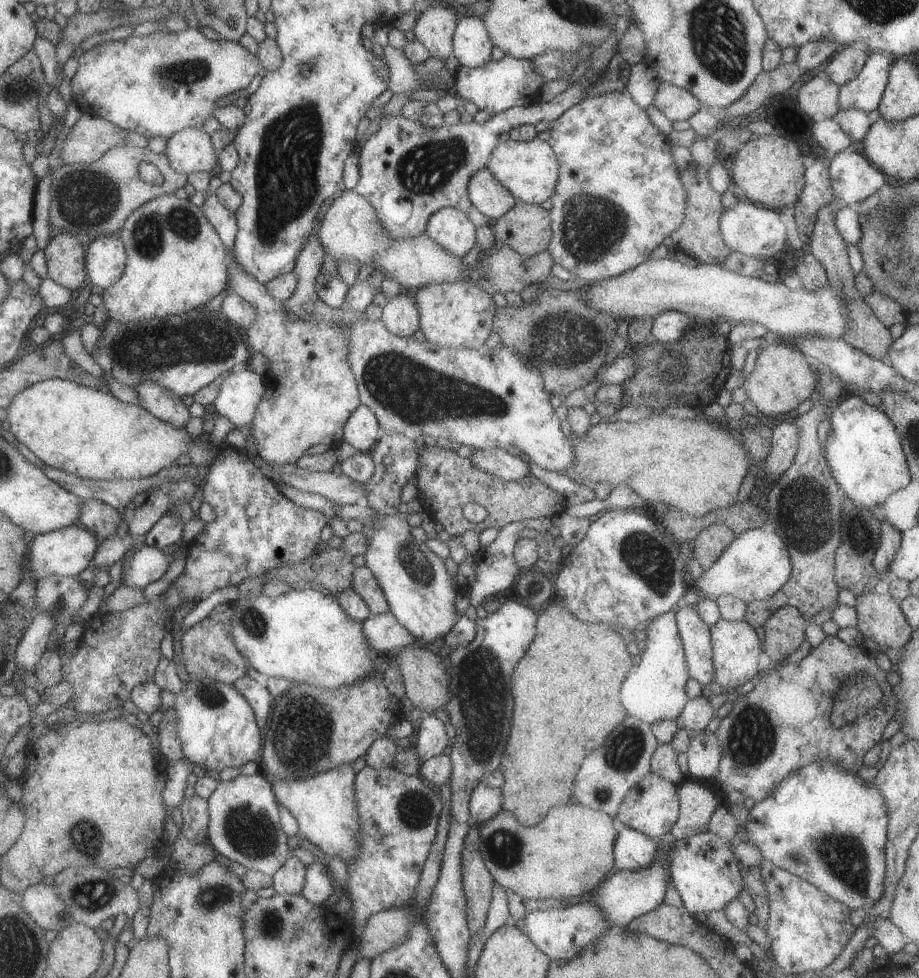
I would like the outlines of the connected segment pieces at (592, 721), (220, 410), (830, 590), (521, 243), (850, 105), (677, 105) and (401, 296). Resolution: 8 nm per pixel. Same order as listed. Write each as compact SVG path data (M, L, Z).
M550 601L547 607L536 616L536 629L534 639L531 641L529 648L523 653L523 656L517 661L515 670L511 674L511 690L513 690L513 722L511 722L511 732L509 732L509 742L505 748L505 754L502 756L499 771L504 776L504 783L501 785L500 792L502 794L502 809L509 811L515 820L524 827L532 827L539 824L540 820L548 813L548 810L554 806L561 806L569 802L573 802L572 788L573 781L577 771L579 770L582 760L590 753L603 744L603 740L609 736L609 733L627 716L626 710L619 702L620 684L631 671L633 664L632 656L627 652L625 646L627 642L621 639L615 629L603 625L601 623L584 623L575 618L563 604L558 601Z
M251 368L243 372L230 371L220 376L220 387L213 402L219 417L227 417L227 420L239 429L249 427L252 423L255 408L260 404L260 400L269 394L269 386L265 376L258 376Z
M814 367L817 390L812 407L802 415L794 415L798 428L798 447L792 463L781 473L776 485L767 492L767 512L773 520L774 532L784 540L792 566L787 582L763 600L746 604L744 621L752 627L764 626L768 616L781 607L795 607L805 622L822 608L835 603L839 588L834 579L834 552L840 541L840 506L843 489L833 480L832 472L817 441L817 426L826 418L825 406L829 400L841 396L842 380L827 367Z
M515 199L514 205L491 222L497 245L512 248L524 257L537 255L551 239L549 212L540 205Z
M870 52L854 79L838 86L838 110L875 110L881 100L888 77L888 66L896 56L890 52Z
M659 81L652 103L673 123L687 120L703 108L690 92L677 88L665 81Z
M405 291L399 292L382 308L382 324L398 337L411 337L418 329L418 312L413 298L408 298Z

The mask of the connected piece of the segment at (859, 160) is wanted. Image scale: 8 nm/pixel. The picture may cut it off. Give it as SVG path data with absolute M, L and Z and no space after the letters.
M843 149L830 155L827 170L830 176L832 194L839 197L845 205L851 202L860 202L881 189L885 184L883 173L874 164L871 164L859 149L853 152L847 152L847 150Z

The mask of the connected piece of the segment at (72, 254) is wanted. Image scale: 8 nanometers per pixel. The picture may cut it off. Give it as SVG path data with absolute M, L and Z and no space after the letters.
M62 231L42 250L48 278L74 295L87 283L84 249L81 238Z

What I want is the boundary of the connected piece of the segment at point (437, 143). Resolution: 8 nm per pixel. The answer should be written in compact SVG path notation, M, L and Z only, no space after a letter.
M599 73L592 80L581 76L549 102L508 108L493 115L485 124L460 122L432 129L401 115L380 118L377 131L372 132L358 149L360 175L352 190L373 207L391 238L423 234L429 215L440 208L469 211L472 204L467 183L475 172L486 166L491 149L498 143L498 134L522 124L551 122L565 109L582 101L596 79L600 79Z

